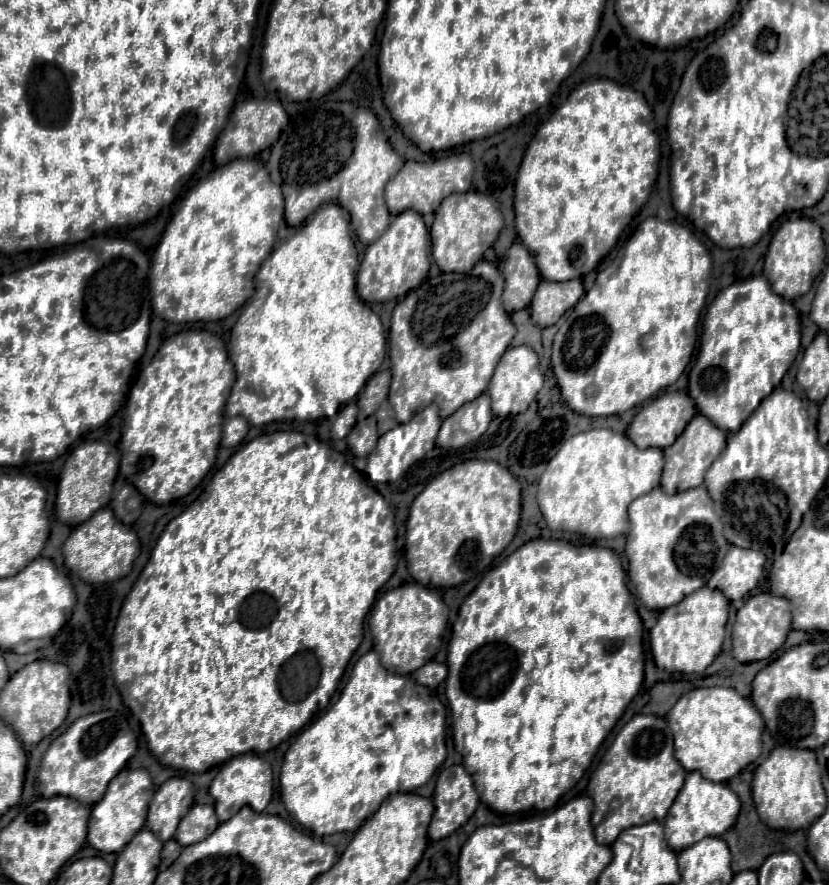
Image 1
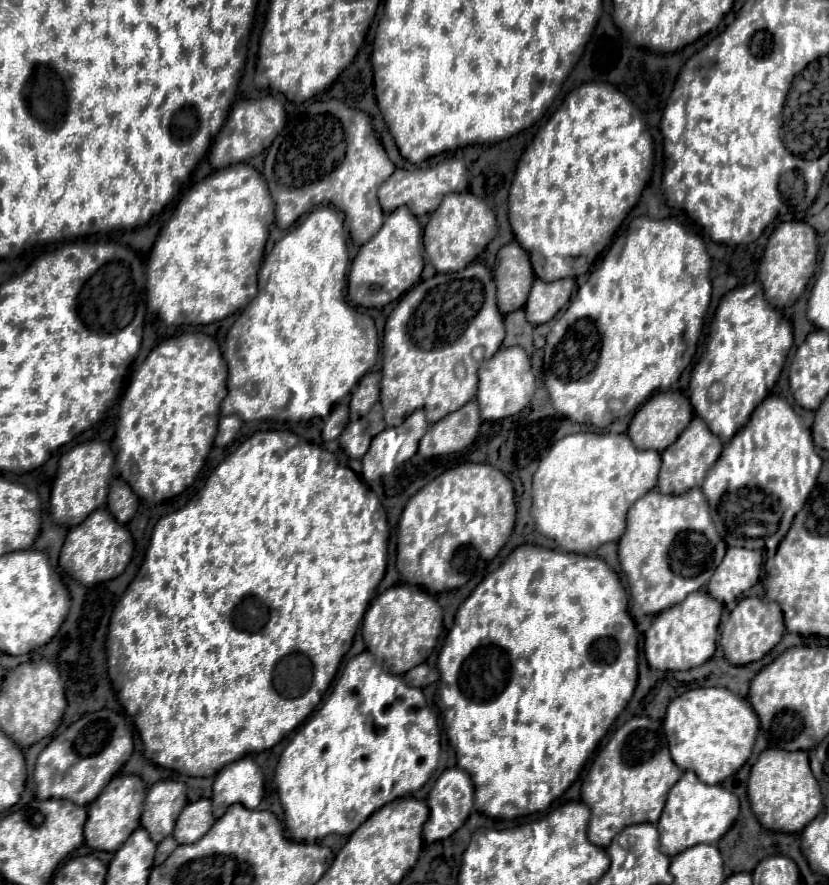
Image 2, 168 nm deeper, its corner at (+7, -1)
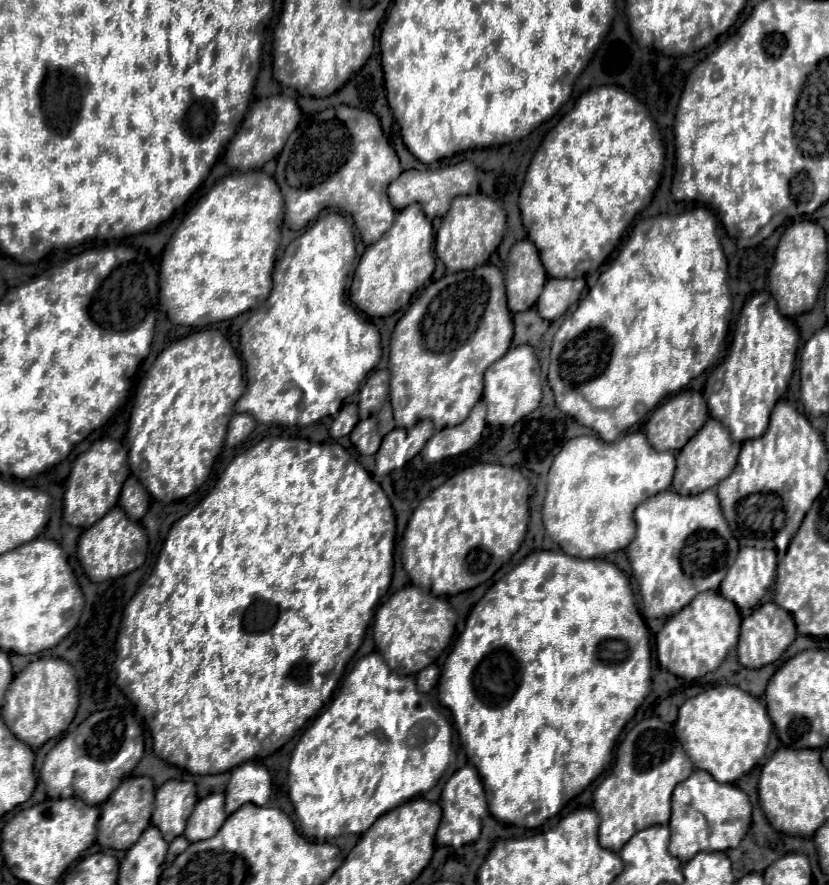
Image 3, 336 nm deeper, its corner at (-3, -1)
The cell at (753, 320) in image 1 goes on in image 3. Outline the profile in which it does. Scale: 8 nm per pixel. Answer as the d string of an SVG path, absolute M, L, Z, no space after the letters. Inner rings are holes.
M760 291L746 299L736 321L728 355L714 368L704 387L710 415L724 423L734 441L742 443L746 439L756 439L766 431L770 411L784 395L792 377L796 349L798 327L790 317L778 311L772 295Z

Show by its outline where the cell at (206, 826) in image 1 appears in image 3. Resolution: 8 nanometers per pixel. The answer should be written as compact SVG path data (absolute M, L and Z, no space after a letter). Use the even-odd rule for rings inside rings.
M212 793L212 795L200 799L198 805L194 807L194 811L188 819L184 837L190 843L210 839L212 835L216 835L216 831L222 827L224 821L226 821L224 795L222 793Z

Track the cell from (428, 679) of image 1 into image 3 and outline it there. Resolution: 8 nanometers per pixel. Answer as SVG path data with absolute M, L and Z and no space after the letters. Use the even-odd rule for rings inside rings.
M430 665L430 667L426 667L424 671L420 671L420 673L416 675L416 685L418 685L418 689L420 689L422 693L430 693L432 687L436 685L436 681L438 681L438 675L440 675L440 671L438 671L436 665Z

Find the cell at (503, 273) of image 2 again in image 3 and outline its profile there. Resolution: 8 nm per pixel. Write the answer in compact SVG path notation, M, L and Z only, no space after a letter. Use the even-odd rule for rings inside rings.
M524 239L512 245L508 253L508 265L506 265L508 309L516 313L534 307L546 279L548 277L540 263L540 255L534 243Z

